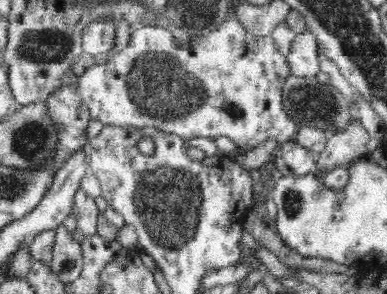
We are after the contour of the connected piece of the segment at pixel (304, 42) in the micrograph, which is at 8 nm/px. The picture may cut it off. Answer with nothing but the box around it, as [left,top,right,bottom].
[287,31,319,77]

